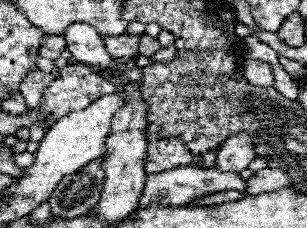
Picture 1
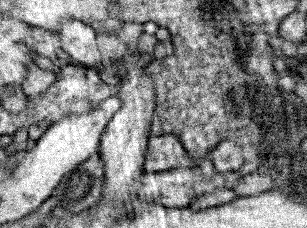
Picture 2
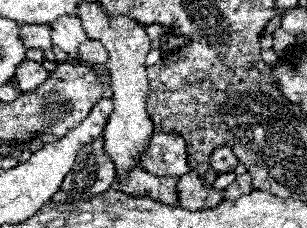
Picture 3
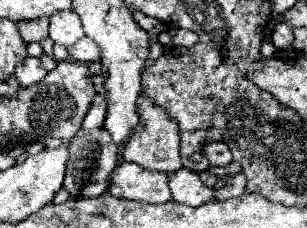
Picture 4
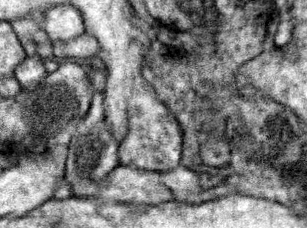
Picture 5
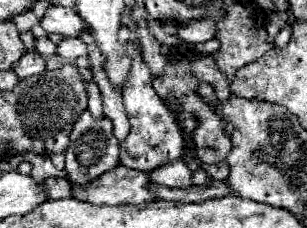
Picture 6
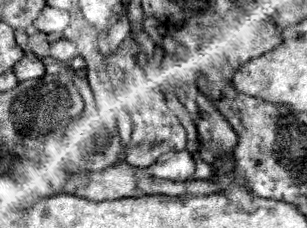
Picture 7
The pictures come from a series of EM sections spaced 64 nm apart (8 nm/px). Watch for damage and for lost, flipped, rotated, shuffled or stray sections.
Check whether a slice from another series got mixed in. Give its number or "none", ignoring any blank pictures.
none

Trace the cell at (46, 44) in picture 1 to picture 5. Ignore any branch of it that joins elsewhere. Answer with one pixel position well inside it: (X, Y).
(24, 28)

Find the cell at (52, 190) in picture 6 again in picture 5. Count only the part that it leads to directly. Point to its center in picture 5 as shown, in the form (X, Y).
(62, 190)

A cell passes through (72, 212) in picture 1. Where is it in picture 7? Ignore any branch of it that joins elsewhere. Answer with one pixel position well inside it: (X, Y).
(94, 142)

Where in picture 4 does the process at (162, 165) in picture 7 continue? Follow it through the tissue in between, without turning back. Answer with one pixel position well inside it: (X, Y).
(186, 188)

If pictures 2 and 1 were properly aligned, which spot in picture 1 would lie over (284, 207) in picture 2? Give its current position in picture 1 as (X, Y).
(291, 206)

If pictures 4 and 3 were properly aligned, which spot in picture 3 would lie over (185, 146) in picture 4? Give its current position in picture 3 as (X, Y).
(189, 149)

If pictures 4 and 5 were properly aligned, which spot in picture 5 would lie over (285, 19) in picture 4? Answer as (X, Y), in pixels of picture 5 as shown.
(287, 18)

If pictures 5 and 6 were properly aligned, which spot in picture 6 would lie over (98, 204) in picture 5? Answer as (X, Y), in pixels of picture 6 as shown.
(99, 204)

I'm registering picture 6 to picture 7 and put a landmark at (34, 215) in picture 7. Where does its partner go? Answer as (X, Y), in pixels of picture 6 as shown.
(30, 218)

